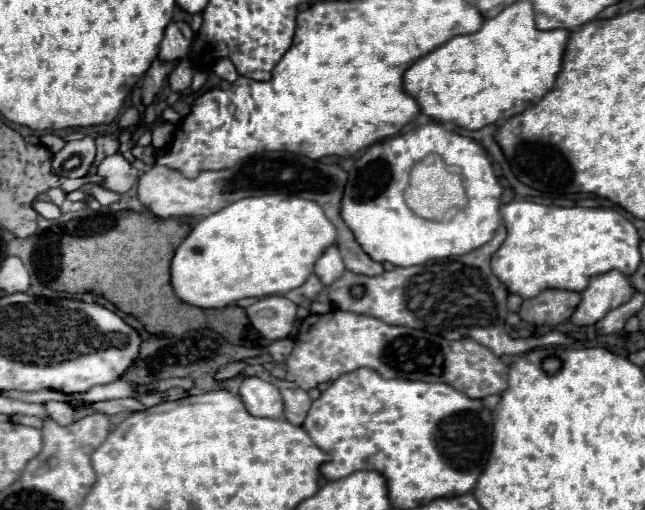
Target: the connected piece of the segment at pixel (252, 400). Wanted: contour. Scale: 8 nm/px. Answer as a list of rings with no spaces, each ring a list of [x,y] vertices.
[[[246,377],[240,385],[240,397],[254,417],[282,417],[284,403],[280,399],[280,391],[268,381],[258,377]]]

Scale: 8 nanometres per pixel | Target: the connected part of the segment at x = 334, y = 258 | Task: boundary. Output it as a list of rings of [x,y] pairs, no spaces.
[[[336,245],[328,247],[324,251],[324,255],[314,265],[314,273],[320,277],[320,281],[326,287],[332,285],[336,279],[340,279],[340,275],[344,275],[344,271],[346,271],[346,267],[344,267],[342,255],[340,255],[340,251],[338,251]]]

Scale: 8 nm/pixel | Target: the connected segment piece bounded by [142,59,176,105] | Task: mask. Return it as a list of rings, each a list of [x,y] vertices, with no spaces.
[[[156,59],[150,69],[146,71],[144,75],[144,81],[142,81],[142,103],[144,105],[150,105],[156,97],[156,93],[160,91],[166,75],[176,67],[176,61],[174,63],[162,63],[160,59]]]

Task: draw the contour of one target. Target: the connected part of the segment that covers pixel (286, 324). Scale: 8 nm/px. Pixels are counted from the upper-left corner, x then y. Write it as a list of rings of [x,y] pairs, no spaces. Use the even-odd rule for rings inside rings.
[[[270,295],[250,305],[246,309],[246,315],[262,337],[276,341],[288,337],[292,323],[296,319],[296,309],[298,305],[292,303],[290,299],[280,295]]]

